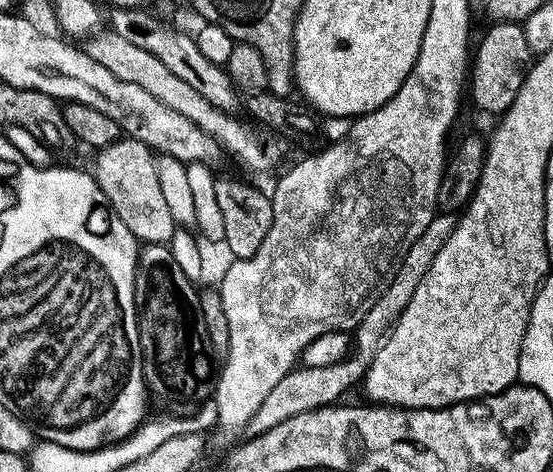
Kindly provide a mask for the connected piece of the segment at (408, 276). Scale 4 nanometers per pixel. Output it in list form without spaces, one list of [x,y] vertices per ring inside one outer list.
[[[441,212],[433,217],[431,224],[427,224],[427,228],[423,231],[423,236],[419,236],[419,240],[415,240],[415,244],[411,244],[407,256],[403,256],[403,264],[399,268],[399,272],[395,272],[395,280],[391,280],[387,292],[383,292],[383,296],[379,296],[379,300],[375,300],[371,312],[367,312],[367,316],[363,316],[363,320],[357,326],[355,349],[346,354],[344,358],[338,359],[335,364],[323,365],[320,368],[301,366],[291,370],[287,376],[283,376],[282,380],[279,380],[276,386],[271,388],[270,395],[260,404],[259,412],[251,418],[246,426],[245,430],[248,435],[269,431],[275,425],[281,424],[284,420],[289,420],[291,416],[297,416],[301,412],[334,405],[340,399],[338,397],[341,394],[364,379],[379,348],[399,320],[403,308],[407,308],[411,296],[415,296],[415,288],[419,288],[419,280],[423,280],[423,276],[427,276],[427,268],[431,268],[431,260],[435,260],[435,256],[439,256],[439,248],[443,248],[443,244],[447,244],[447,238],[451,236],[454,225],[455,218],[452,213]]]

